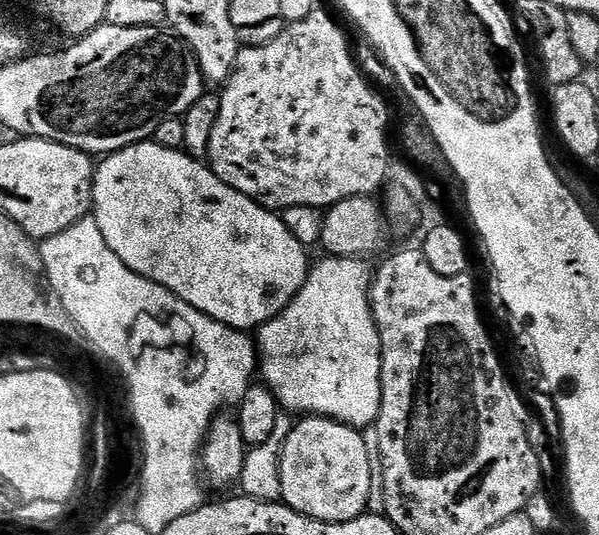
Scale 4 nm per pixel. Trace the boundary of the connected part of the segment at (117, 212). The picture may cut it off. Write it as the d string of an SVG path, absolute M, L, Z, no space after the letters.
M149 139L139 141L138 144L125 149L119 149L116 153L107 154L101 161L104 162L101 165L99 162L95 166L92 178L91 212L102 231L102 239L106 239L110 251L114 251L114 255L118 255L118 259L122 259L122 263L126 263L126 267L130 267L130 271L166 287L175 297L190 303L190 307L202 311L210 319L228 325L232 329L259 330L260 326L277 317L292 302L294 295L298 295L302 283L306 283L310 268L309 250L302 243L298 243L298 239L294 239L294 235L290 235L283 216L271 209L263 209L253 197L242 195L238 191L234 191L234 187L222 183L222 179L218 179L218 175L212 172L203 160L189 157L187 152L178 149L167 149L157 145L155 140Z

